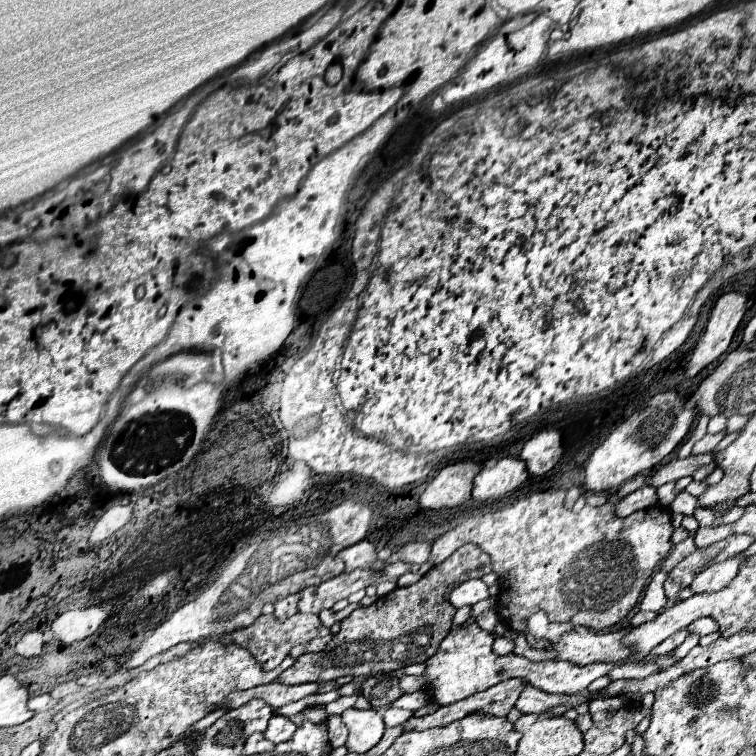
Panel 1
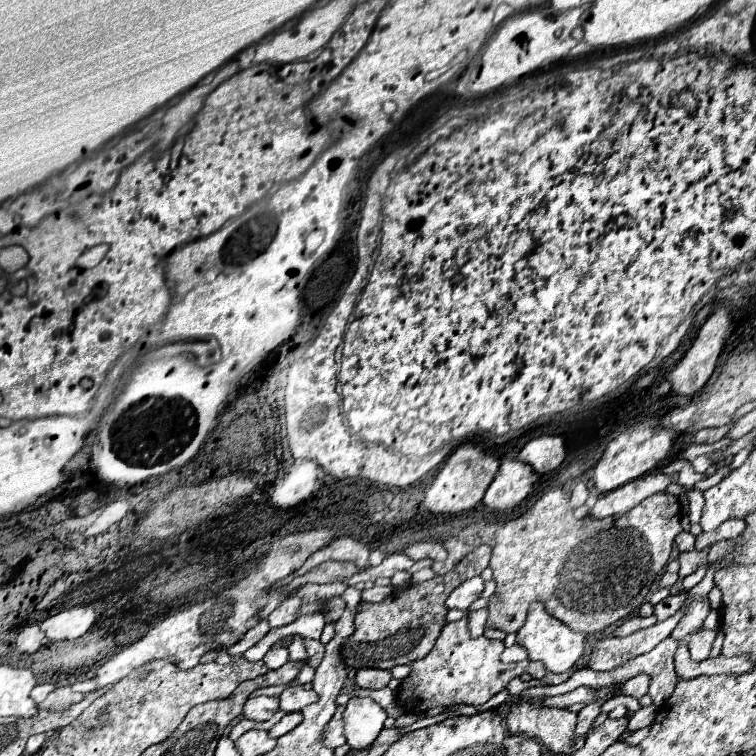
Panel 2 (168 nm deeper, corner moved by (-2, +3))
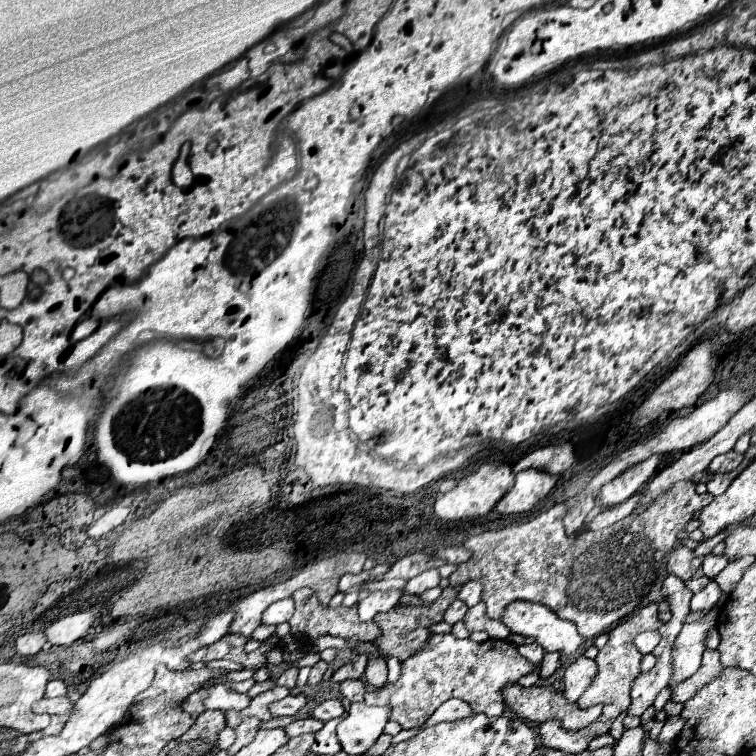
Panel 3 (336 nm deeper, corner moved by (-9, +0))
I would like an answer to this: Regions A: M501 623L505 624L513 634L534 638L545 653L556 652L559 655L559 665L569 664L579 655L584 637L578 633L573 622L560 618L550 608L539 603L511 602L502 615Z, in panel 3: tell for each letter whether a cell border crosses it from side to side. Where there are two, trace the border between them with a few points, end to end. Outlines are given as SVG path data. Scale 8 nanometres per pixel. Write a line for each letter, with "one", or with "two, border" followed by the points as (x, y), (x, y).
A: one

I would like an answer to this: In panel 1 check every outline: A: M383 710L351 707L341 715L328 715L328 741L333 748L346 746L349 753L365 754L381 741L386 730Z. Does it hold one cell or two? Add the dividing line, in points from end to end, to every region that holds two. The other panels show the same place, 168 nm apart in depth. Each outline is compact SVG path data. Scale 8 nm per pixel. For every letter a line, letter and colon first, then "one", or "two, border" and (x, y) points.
A: two, border (340, 715), (339, 717), (347, 730), (345, 745)

